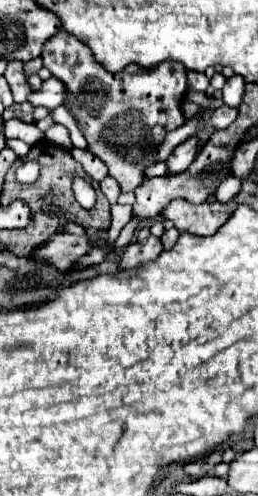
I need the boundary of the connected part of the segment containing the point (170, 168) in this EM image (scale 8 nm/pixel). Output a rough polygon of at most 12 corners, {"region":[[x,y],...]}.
{"region":[[189,137],[165,161],[167,173],[187,171],[197,155],[197,141]]}

